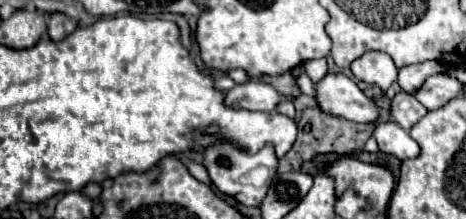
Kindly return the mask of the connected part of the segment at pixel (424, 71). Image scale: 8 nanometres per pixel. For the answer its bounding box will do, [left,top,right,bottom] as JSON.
[397,60,449,92]

